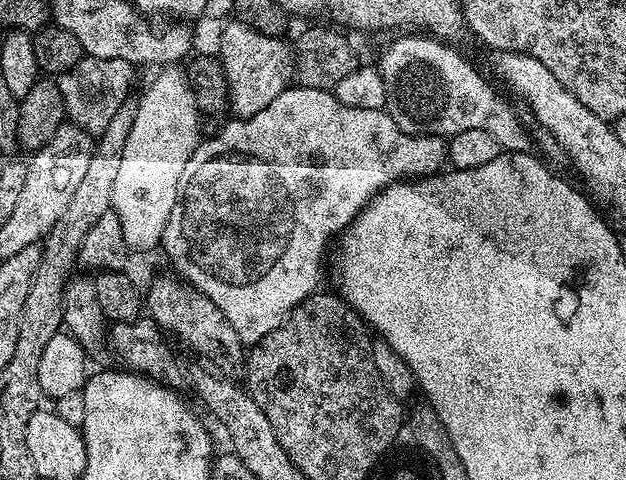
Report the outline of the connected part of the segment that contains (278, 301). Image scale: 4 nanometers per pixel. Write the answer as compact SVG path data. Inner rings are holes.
M292 85L277 97L273 97L272 103L265 105L261 113L253 113L253 117L248 119L232 118L212 135L215 135L212 139L204 138L200 142L193 157L185 161L185 169L181 169L177 201L173 205L173 213L169 213L169 221L163 227L161 247L162 250L167 250L172 265L176 267L174 270L192 287L205 293L205 297L209 297L209 301L213 301L213 305L217 305L221 313L225 313L229 325L233 325L237 337L244 345L261 341L261 337L273 333L273 329L277 329L287 320L293 308L320 290L319 282L323 279L323 254L326 253L327 246L330 243L332 246L336 236L354 221L363 206L376 193L385 190L390 183L396 181L414 181L428 175L438 175L447 163L448 140L444 136L410 135L395 124L393 117L388 115L386 110L353 109L335 98L331 91L298 85Z

